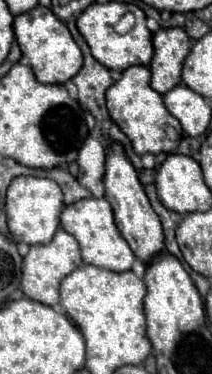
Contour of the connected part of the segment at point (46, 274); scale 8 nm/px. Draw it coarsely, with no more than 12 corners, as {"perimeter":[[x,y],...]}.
{"perimeter":[[60,228],[30,246],[22,292],[56,306],[60,280],[82,264],[76,238]]}

